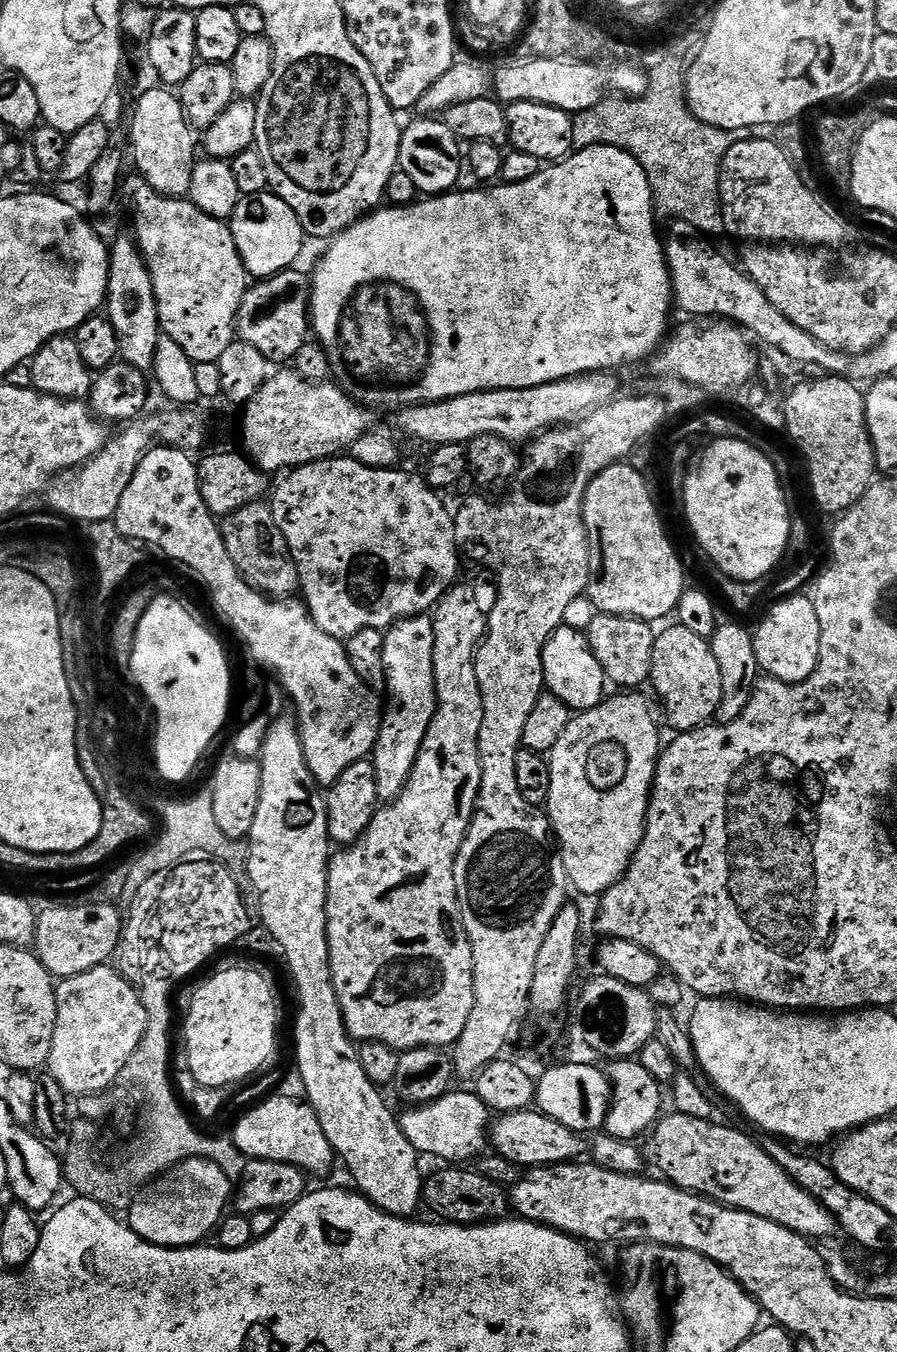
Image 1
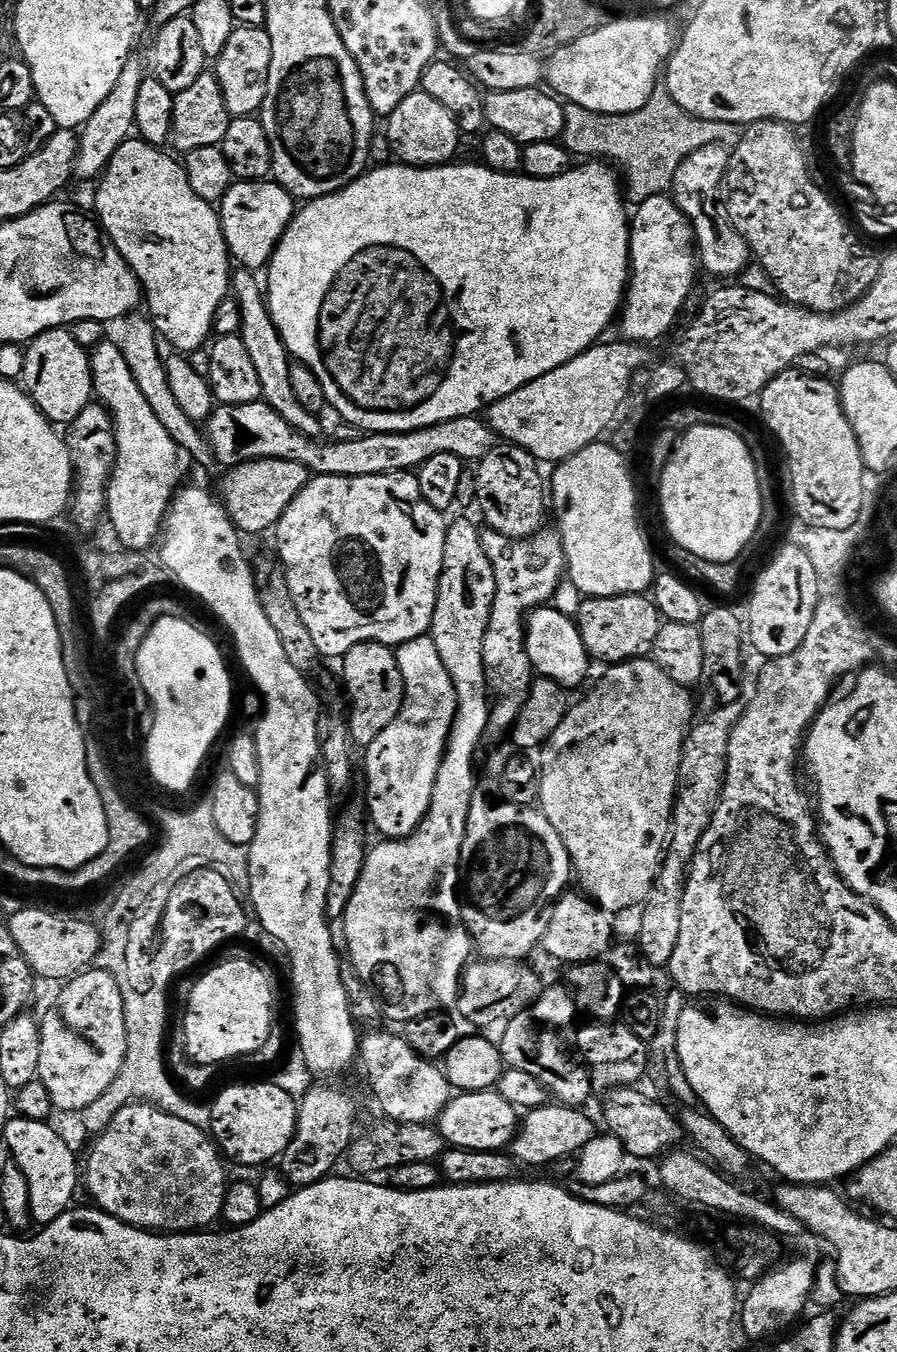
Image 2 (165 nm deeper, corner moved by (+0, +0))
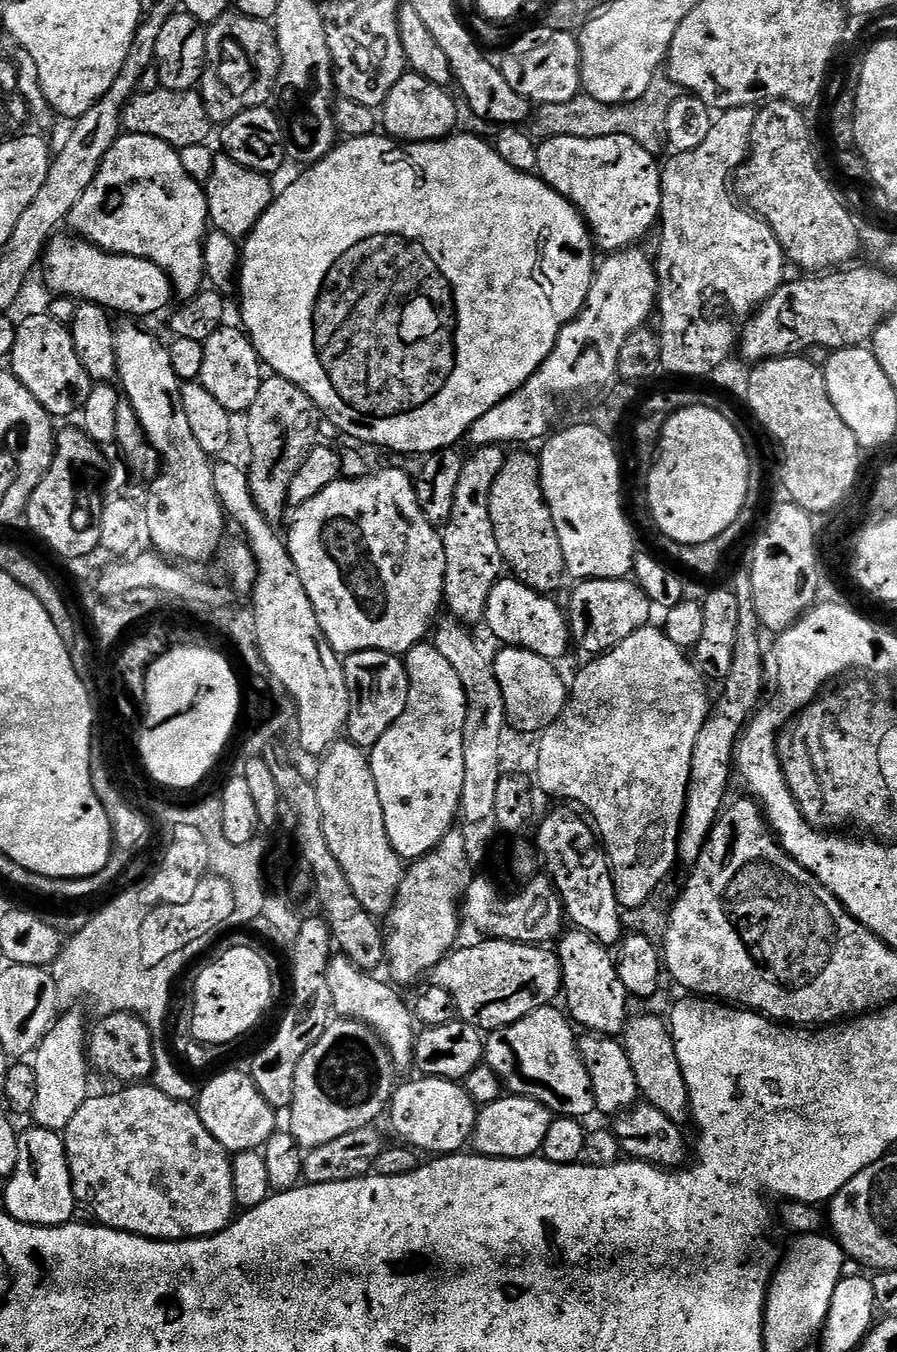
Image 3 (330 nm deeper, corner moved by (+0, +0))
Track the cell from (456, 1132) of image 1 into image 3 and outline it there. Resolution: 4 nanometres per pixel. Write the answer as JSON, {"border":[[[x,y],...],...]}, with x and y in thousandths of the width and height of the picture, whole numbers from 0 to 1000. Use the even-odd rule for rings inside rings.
{"border":[[[373,706],[365,716],[371,749],[380,754],[395,754],[412,758],[423,768],[431,774],[437,783],[438,789],[450,791],[460,788],[460,777],[463,775],[464,757],[458,746],[446,738],[445,732],[431,726],[426,726],[415,723],[402,715],[398,715],[388,708]]]}

